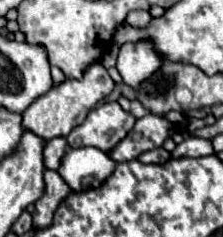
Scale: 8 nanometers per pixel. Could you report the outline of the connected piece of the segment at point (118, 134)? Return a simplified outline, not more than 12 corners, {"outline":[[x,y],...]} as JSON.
{"outline":[[105,102],[67,136],[71,148],[109,152],[133,130],[135,116]]}

